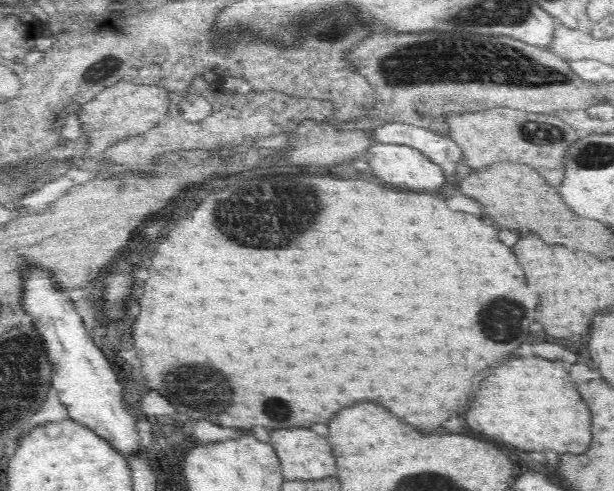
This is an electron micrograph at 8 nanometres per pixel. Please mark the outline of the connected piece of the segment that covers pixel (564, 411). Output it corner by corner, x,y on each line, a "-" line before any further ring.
539,356
533,358
515,358
499,368
491,368
491,374
481,382
477,400
473,400
471,410
467,412
467,422
473,430
491,436
495,440
513,444
527,452
543,452
555,450
559,454
583,454
591,444
591,414
579,392
571,382
571,364
567,362
551,362

